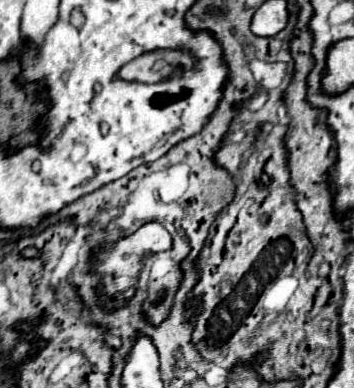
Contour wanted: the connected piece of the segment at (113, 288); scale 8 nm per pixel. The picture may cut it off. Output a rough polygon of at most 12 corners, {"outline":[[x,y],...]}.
{"outline":[[145,223],[99,257],[109,299],[135,291],[143,255],[169,251],[169,231]]}

